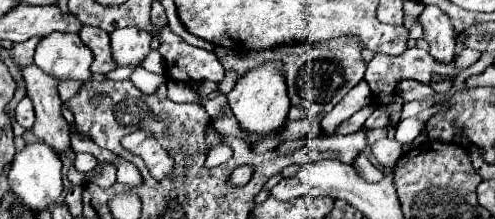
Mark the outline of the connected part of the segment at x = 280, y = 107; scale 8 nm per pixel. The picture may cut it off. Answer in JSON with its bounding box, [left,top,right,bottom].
[227,62,289,146]

